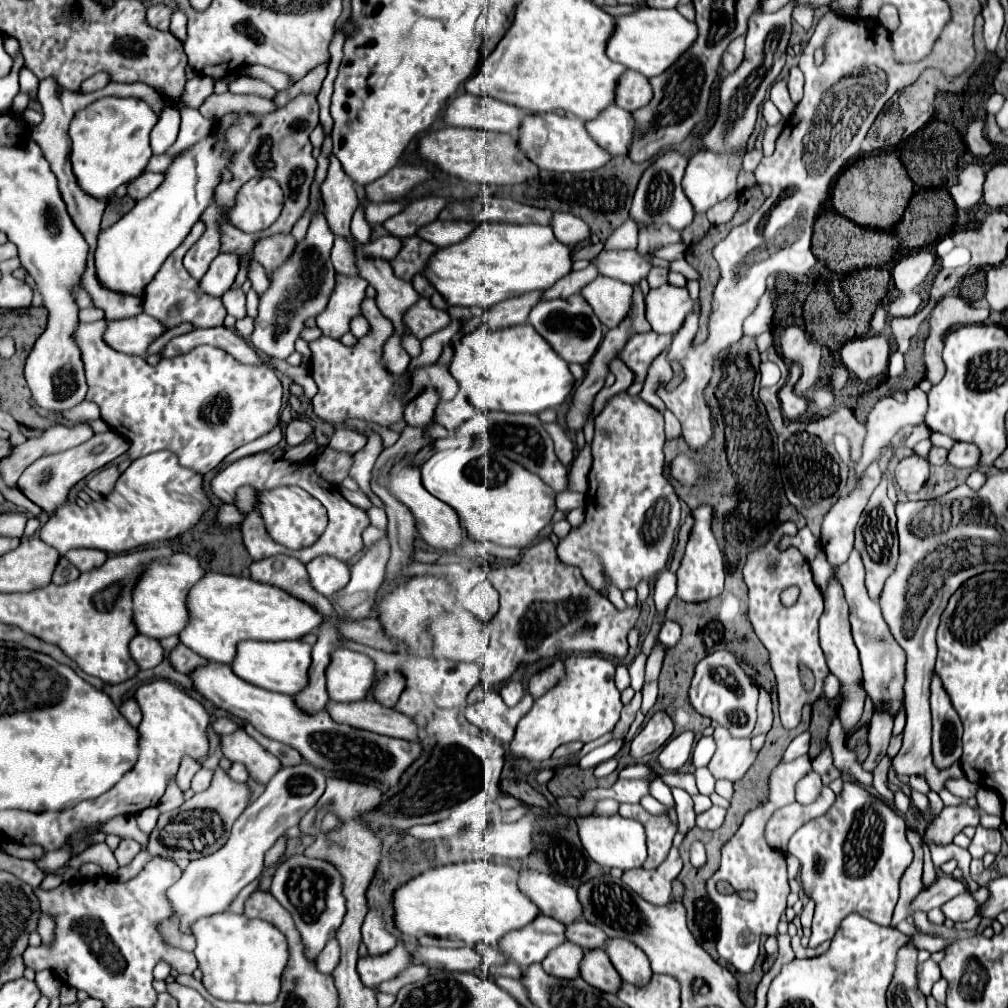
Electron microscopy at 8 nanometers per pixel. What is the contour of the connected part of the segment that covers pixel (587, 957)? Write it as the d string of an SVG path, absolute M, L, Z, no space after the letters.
M601 948L585 950L579 976L591 984L593 988L599 988L601 992L617 992L617 986L621 984L621 978L617 976L617 970L613 970L611 960L605 956Z

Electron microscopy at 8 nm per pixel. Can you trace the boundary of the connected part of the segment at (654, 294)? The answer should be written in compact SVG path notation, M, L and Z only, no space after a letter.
M663 284L645 296L645 318L655 332L675 334L693 306L685 288Z

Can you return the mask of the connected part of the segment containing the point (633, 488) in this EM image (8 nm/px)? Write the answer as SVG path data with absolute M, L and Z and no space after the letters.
M621 392L617 396L613 396L603 412L597 416L595 420L595 438L593 438L593 468L589 472L589 486L593 486L587 494L587 508L585 508L585 522L579 528L573 528L569 532L567 538L563 538L557 546L557 554L561 558L561 562L565 564L575 564L581 570L581 576L585 578L585 582L593 588L603 592L605 590L605 578L603 578L603 570L607 572L611 584L615 584L619 590L627 590L627 588L635 588L639 584L639 580L647 580L653 582L655 576L667 566L667 558L671 554L671 546L673 546L673 536L675 530L679 528L679 514L681 514L681 506L679 506L679 498L671 486L671 480L665 476L665 456L663 456L663 444L665 444L665 434L663 434L663 414L659 410L655 410L651 404L647 404L643 398L639 396L631 396L627 392Z

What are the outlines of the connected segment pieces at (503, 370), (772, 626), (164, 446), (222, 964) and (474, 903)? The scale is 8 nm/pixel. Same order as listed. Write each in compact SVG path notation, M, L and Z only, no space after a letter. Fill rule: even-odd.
M519 324L519 326L509 326L509 328L499 328L499 330L487 330L485 326L479 326L477 330L461 336L453 344L453 358L449 364L451 376L457 380L459 388L467 394L467 400L483 412L511 412L511 414L539 414L547 408L557 408L561 406L571 388L573 388L573 376L565 364L545 344L541 336L537 336L537 330L531 324Z
M793 522L781 524L765 546L755 548L747 556L747 562L743 568L743 576L749 586L749 620L753 624L755 634L771 654L771 668L777 676L777 688L779 688L779 712L785 728L795 728L801 720L803 706L813 704L817 698L823 696L823 682L829 674L823 650L819 646L819 636L817 636L817 620L823 614L821 590L815 586L807 560L801 556L801 552L795 546L789 546L785 550L777 548L783 536L795 536L795 534L797 534L797 528ZM771 560L777 560L777 570L773 574L767 572L767 564ZM789 586L799 586L799 600L793 606L785 608L779 596ZM799 662L803 662L815 676L813 692L805 692L799 682L799 670L797 670Z
M105 320L93 324L79 324L73 340L81 350L81 360L87 378L87 400L101 408L101 418L111 430L129 442L129 458L137 460L151 452L169 450L179 454L179 464L199 474L216 468L225 454L267 434L279 420L283 386L267 364L241 364L231 354L215 346L197 346L187 354L175 358L161 358L157 366L149 366L141 356L119 354L103 342Z
M223 912L197 920L193 926L197 940L195 958L203 972L207 992L225 1002L271 1004L281 990L281 974L289 960L287 938L265 920L251 920L243 914Z
M487 860L459 862L431 868L401 884L391 896L393 924L407 936L437 936L463 940L469 946L477 942L497 944L509 930L523 928L539 914L537 906L521 896L517 872L505 864Z

